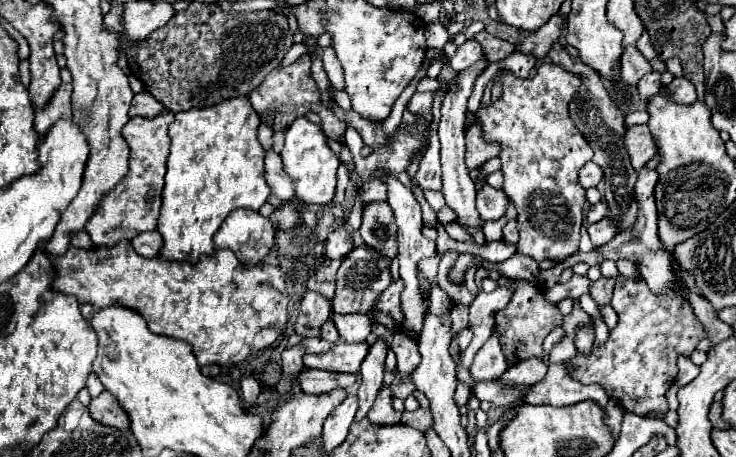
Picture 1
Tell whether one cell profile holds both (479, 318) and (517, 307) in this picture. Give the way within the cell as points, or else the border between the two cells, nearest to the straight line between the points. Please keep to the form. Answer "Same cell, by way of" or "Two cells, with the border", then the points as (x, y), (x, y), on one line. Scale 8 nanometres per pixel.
Two cells, with the border (494, 332), (496, 312), (505, 308), (511, 298), (511, 291), (509, 289), (499, 287)

